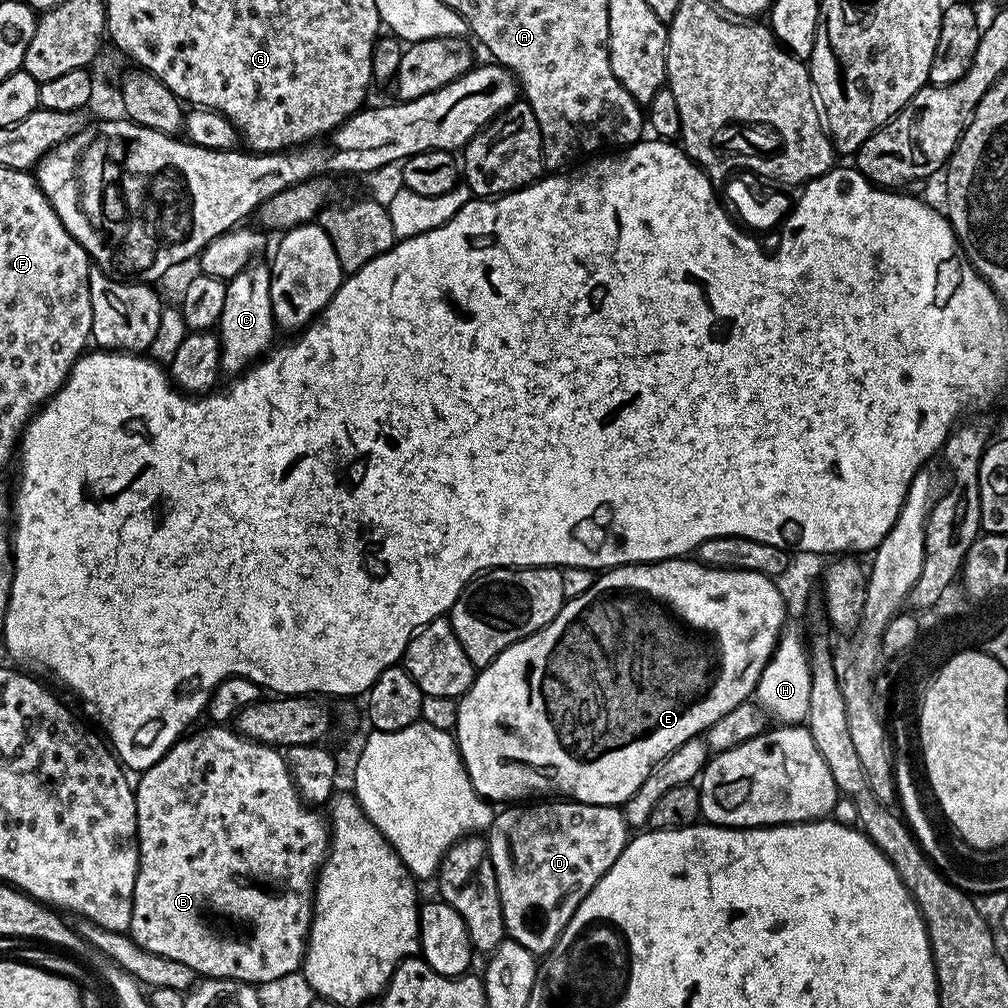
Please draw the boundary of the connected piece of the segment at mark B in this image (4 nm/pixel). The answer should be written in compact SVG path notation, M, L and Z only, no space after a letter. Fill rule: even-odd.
M228 726L208 727L212 728L204 728L201 732L193 731L191 734L185 735L183 738L177 740L176 745L165 756L158 758L158 762L154 762L154 766L150 766L144 772L139 773L138 779L135 781L138 874L134 878L134 910L130 918L128 932L132 940L138 942L138 946L142 946L154 954L162 954L162 958L174 958L178 962L186 962L186 966L190 966L190 970L194 970L197 977L211 978L214 980L240 980L244 984L259 986L266 982L271 982L276 978L282 978L283 975L288 975L291 972L301 971L304 963L304 949L308 946L308 925L312 923L312 914L314 911L314 877L319 873L320 866L323 864L325 856L328 855L330 828L326 823L325 817L323 820L316 813L319 811L315 807L309 806L305 801L301 800L300 791L296 788L296 784L292 780L292 775L288 769L288 761L285 753L279 747L273 747L271 744L260 744L258 741L251 740L249 737L241 736L238 731Z

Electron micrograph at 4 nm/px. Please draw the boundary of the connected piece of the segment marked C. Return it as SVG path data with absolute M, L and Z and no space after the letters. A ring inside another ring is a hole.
M261 262L246 266L224 286L222 314L218 321L220 366L225 373L239 374L255 365L273 347L272 331L278 328L278 316L272 313L272 272Z

